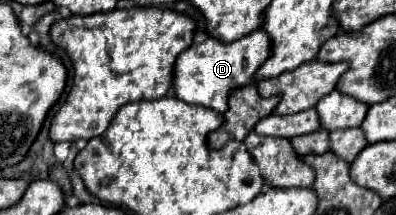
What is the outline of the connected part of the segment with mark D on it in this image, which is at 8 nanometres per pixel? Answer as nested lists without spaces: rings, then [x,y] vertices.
[[[255,30],[235,42],[221,42],[217,38],[207,38],[201,44],[193,44],[185,50],[175,64],[175,96],[185,100],[187,104],[215,108],[217,112],[225,112],[229,108],[229,94],[235,88],[243,88],[255,80],[261,64],[271,56],[271,38],[263,30]]]

